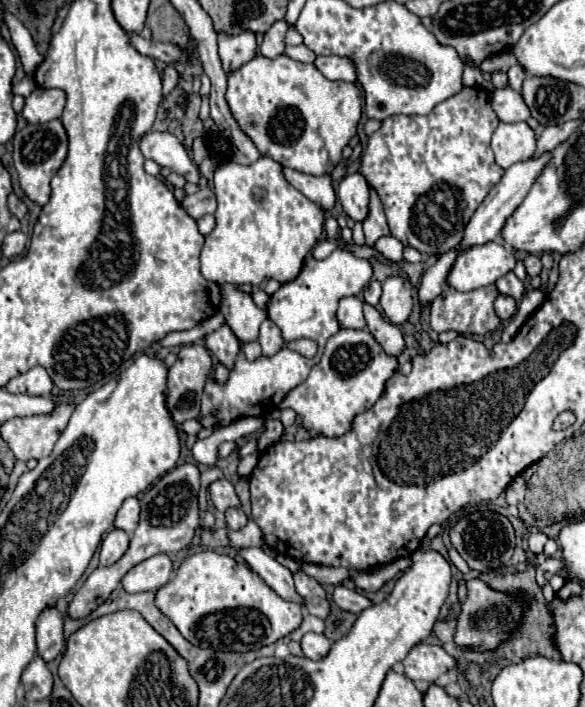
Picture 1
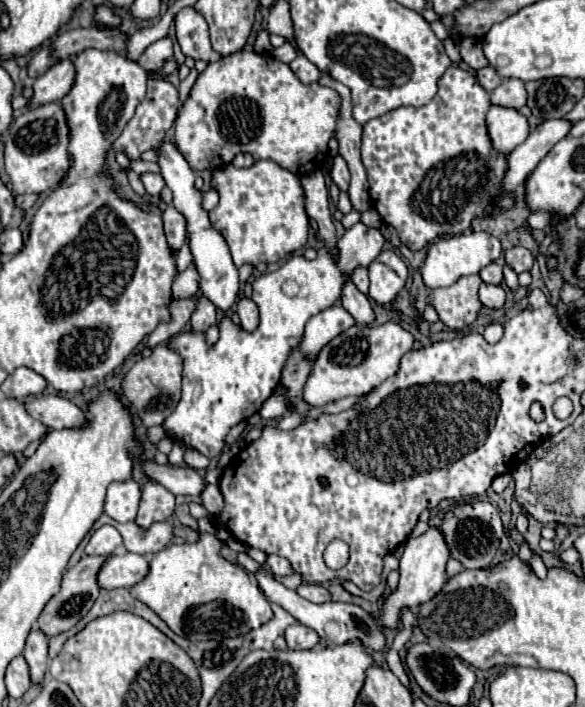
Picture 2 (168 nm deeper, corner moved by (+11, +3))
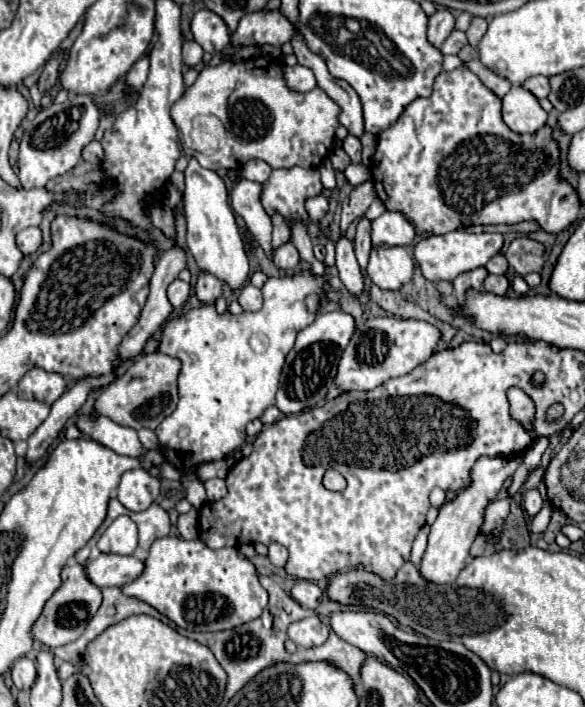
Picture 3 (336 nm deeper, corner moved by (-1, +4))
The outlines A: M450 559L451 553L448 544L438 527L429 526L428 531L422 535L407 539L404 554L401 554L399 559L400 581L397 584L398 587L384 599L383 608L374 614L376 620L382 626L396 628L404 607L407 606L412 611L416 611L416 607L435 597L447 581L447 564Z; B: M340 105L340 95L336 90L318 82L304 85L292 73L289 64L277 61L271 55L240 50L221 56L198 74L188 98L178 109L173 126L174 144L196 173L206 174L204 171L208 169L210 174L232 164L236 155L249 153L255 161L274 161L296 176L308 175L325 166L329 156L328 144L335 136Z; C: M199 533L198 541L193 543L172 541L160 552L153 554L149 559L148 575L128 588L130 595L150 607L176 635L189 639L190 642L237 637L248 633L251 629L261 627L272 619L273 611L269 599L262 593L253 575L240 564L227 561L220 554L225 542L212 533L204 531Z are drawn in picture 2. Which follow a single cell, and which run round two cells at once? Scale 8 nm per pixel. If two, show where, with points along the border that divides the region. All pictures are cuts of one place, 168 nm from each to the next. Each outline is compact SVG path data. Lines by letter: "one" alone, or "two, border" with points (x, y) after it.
A: one
B: one
C: one

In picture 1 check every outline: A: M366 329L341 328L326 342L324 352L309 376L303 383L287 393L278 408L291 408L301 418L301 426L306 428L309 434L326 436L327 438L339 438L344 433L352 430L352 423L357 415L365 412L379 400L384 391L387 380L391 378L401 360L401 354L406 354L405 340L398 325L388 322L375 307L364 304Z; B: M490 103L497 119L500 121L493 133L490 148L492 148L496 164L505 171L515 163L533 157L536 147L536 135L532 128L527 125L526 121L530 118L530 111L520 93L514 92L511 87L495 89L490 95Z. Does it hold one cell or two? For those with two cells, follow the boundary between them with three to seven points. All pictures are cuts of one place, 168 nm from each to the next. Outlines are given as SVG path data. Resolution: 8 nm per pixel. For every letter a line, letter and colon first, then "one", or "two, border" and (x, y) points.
A: two, border (366, 329), (388, 355), (392, 355), (399, 360)
B: two, border (525, 121), (516, 121), (514, 123), (500, 122)

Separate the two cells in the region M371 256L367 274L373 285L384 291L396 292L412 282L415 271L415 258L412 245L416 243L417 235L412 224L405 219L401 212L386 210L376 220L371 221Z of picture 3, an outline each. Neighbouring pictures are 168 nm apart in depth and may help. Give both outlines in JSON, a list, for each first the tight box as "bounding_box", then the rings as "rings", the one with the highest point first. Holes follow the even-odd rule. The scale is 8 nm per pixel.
[{"bounding_box":[371,210,417,248],"rings":[[[386,210],[376,220],[371,221],[371,244],[374,248],[405,246],[412,248],[417,235],[412,224],[401,212]]]},{"bounding_box":[367,246,415,292],"rings":[[[396,246],[372,248],[367,274],[373,285],[384,291],[396,292],[412,282],[415,258],[410,248]]]}]

